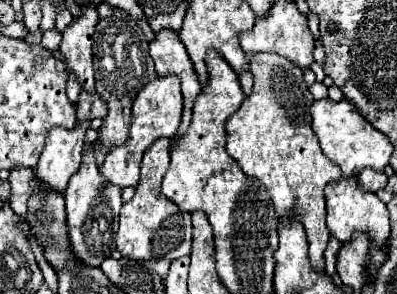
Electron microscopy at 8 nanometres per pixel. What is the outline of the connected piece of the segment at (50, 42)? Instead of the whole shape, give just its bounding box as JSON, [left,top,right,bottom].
[41,29,61,53]

